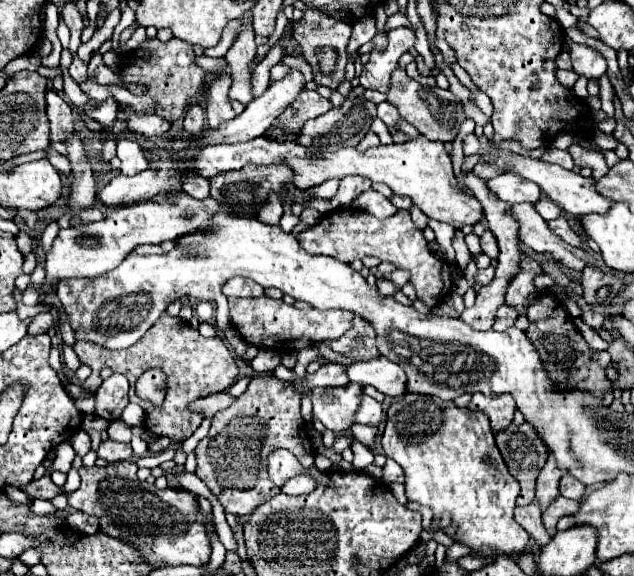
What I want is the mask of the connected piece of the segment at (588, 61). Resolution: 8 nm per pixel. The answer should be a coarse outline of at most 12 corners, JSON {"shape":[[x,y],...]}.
{"shape":[[571,42],[573,70],[585,78],[601,78],[605,58],[585,46]]}

